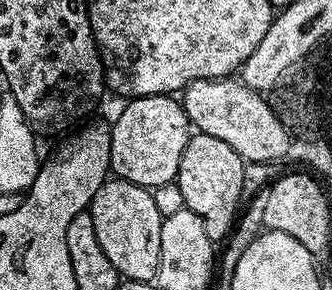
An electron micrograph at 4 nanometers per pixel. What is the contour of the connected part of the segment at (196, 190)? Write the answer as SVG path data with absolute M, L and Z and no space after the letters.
M195 133L188 140L188 144L180 156L180 168L176 181L180 193L184 195L184 204L186 209L196 212L196 216L200 216L200 220L204 224L204 232L208 232L211 242L215 244L221 243L229 235L239 217L240 203L242 202L241 184L246 165L247 163L243 162L237 152L228 148L228 144L224 144L224 140L216 140L216 136L200 133Z

